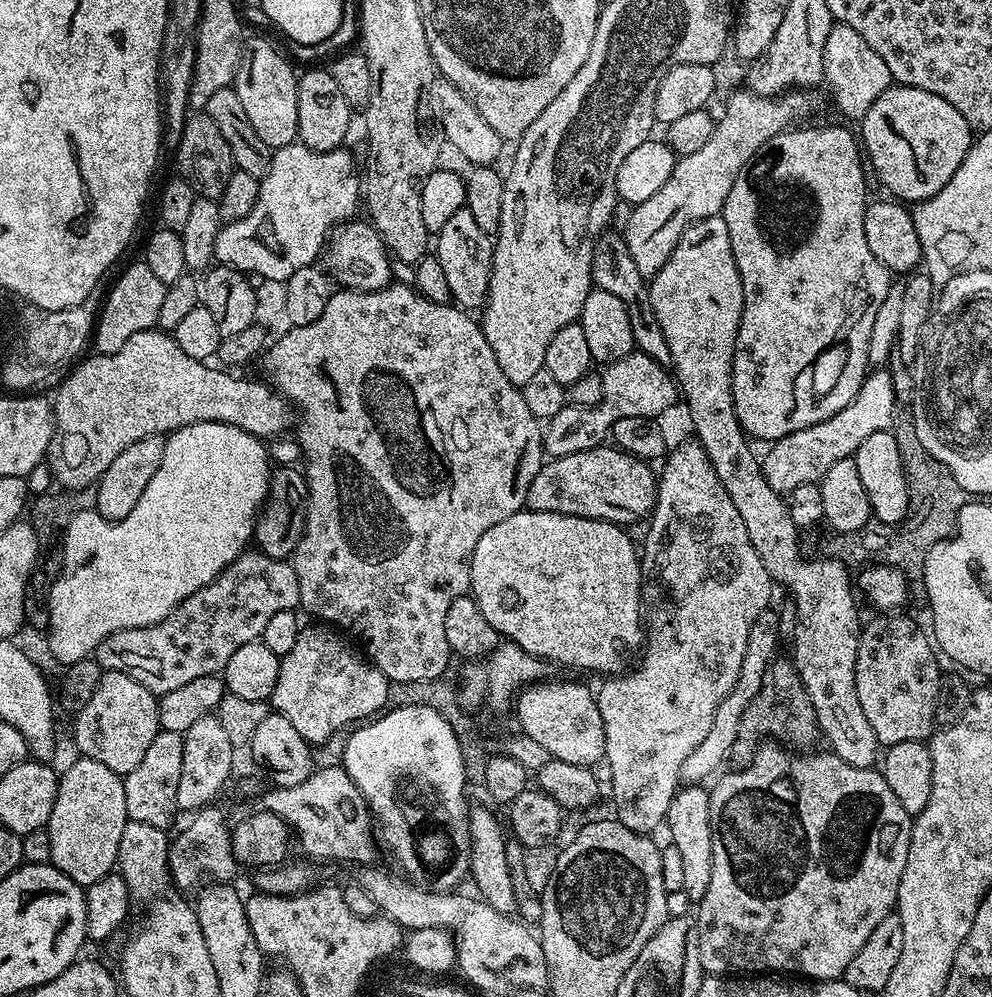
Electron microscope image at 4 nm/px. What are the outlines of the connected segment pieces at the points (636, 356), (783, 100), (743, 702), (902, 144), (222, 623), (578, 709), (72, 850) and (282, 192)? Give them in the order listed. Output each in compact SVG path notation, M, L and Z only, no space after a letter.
M635 350L626 358L607 365L601 371L601 376L604 396L600 403L592 407L565 404L554 418L547 421L542 435L544 450L549 457L558 458L601 447L611 435L614 422L618 422L621 418L632 417L657 419L660 413L668 406L674 405L680 398L675 377L669 369L648 355Z
M739 90L723 101L724 117L716 120L714 134L710 134L710 139L694 154L677 159L662 190L646 198L646 202L635 205L628 224L622 229L630 258L634 258L634 266L638 266L638 274L646 278L656 276L658 270L666 266L670 254L674 254L674 246L678 246L682 234L691 224L723 213L734 178L742 174L744 167L766 146L766 142L770 142L770 138L807 121L804 119L816 104L812 95L808 90L782 92L778 96Z
M769 610L758 614L754 618L754 626L750 626L750 638L746 638L746 658L742 658L742 670L738 670L738 682L734 682L734 690L718 706L718 714L714 714L714 726L710 726L710 734L702 738L702 743L696 747L694 754L682 762L681 781L688 786L700 786L705 783L711 772L719 773L725 767L726 761L731 754L731 746L734 738L738 737L738 726L742 714L745 713L747 704L762 686L763 675L767 672L769 659L777 655L778 646L781 647L782 641L778 634L778 615L775 611Z
M896 84L866 110L858 124L858 136L867 159L872 159L873 170L893 192L889 193L900 202L919 202L938 194L954 178L954 170L962 166L972 148L974 129L946 98L938 98L930 90Z
M245 550L231 566L218 574L218 578L214 578L214 582L190 594L190 598L186 598L170 615L162 618L162 622L110 634L110 638L103 640L96 648L94 659L99 662L103 671L126 674L134 678L134 682L142 682L146 690L159 698L170 690L178 690L178 686L186 686L186 682L194 682L194 678L223 673L226 662L230 662L230 657L234 655L234 650L238 650L238 646L246 646L259 640L272 615L282 610L299 608L298 574L294 574L291 563L288 560L270 558L259 550Z
M551 680L529 684L517 695L514 701L514 713L516 712L516 720L520 723L519 731L534 738L534 742L539 742L552 755L553 760L592 768L604 760L606 750L606 730L602 726L602 714L598 714L596 692L584 684L575 684L572 680Z
M76 758L65 772L59 773L58 779L60 785L54 798L54 810L50 810L46 825L50 834L50 863L74 883L87 886L116 868L118 842L122 842L122 830L129 822L124 781L117 772L110 770L110 766L83 758Z
M299 142L275 149L268 173L259 177L260 189L254 210L250 210L246 218L227 221L217 234L213 248L215 263L258 276L256 278L280 281L288 280L296 270L315 265L319 256L321 259L333 231L353 219L357 215L356 207L359 209L362 204L362 176L358 164L356 168L346 149L341 146L329 152L319 152Z

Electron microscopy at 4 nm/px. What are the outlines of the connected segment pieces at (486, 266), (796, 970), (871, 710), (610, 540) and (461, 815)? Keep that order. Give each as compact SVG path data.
M467 206L458 210L434 240L434 255L442 262L442 271L446 274L446 283L450 285L453 301L465 310L479 309L488 299L490 270L492 269L493 237L470 214Z
M764 742L760 745L756 752L756 756L745 768L736 768L728 770L719 777L720 781L716 785L711 785L708 797L710 798L710 834L714 838L714 871L710 873L710 890L706 890L706 894L698 902L697 910L694 912L694 923L696 933L698 934L698 958L703 966L705 973L710 976L723 976L725 974L795 974L800 978L811 978L813 981L822 980L838 980L841 979L846 970L846 966L850 966L854 954L858 954L858 950L862 950L866 938L870 938L870 933L877 928L878 922L882 922L882 918L893 915L896 899L898 898L898 886L902 882L902 870L906 870L906 854L910 850L910 834L912 833L913 817L909 816L906 810L902 810L902 805L898 803L898 798L894 798L894 793L890 790L890 786L886 786L886 778L883 771L877 770L875 767L859 768L858 766L850 766L850 762L842 762L842 758L832 755L831 751L816 752L813 756L802 756L806 754L797 754L795 751L789 750L780 742Z
M880 614L877 620L863 625L856 655L856 685L858 686L858 702L862 702L862 711L866 713L870 727L882 746L898 742L927 741L931 737L936 723L936 703L940 689L942 669L936 661L937 649L924 632L908 616L904 614Z
M516 512L506 522L498 522L498 526L490 526L482 538L478 538L478 546L474 546L472 555L472 587L470 595L475 600L478 610L486 617L486 622L494 626L505 641L522 646L531 656L547 660L553 665L561 664L564 668L577 668L580 672L608 672L604 674L620 674L625 671L624 663L632 651L639 649L646 639L646 624L640 620L640 580L642 581L642 556L638 544L627 536L625 529L608 520L595 520L581 516L566 514L546 514L545 512Z
M412 705L389 707L383 714L361 723L356 730L344 741L342 766L364 796L374 817L379 839L388 843L388 852L396 859L397 866L401 868L399 871L413 884L437 892L455 889L456 883L469 875L472 839L468 825L470 785L463 769L462 746L451 725L438 710Z

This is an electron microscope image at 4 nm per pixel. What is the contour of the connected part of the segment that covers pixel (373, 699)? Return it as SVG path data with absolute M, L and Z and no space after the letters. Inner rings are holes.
M301 627L290 654L280 657L278 682L270 697L271 707L290 718L294 730L312 746L326 743L336 730L345 730L348 724L375 717L388 704L390 683L347 639L327 627L316 627L320 628Z

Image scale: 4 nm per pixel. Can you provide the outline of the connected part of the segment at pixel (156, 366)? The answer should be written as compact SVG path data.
M147 328L145 332L134 334L134 338L130 338L130 342L126 342L126 346L122 346L122 350L114 354L90 356L81 359L60 381L54 392L54 423L46 463L52 472L53 481L61 489L93 487L106 466L110 466L110 462L114 462L114 458L118 458L118 454L122 454L126 446L139 442L141 438L174 433L179 428L185 428L187 424L222 422L238 426L252 436L261 438L279 437L293 427L294 416L290 405L275 387L264 382L255 384L252 380L231 376L228 373L231 371L223 367L211 368L211 363L190 358L190 354L186 354L182 346L178 346L175 335L167 331Z

